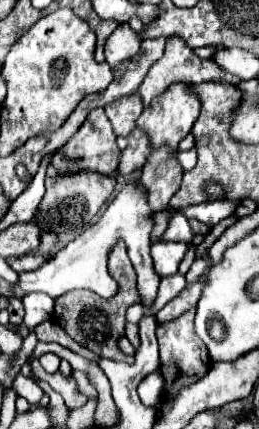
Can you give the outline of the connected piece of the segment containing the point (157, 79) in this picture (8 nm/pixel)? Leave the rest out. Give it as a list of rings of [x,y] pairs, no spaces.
[[[167,38],[165,54],[151,66],[151,70],[145,76],[145,80],[137,88],[137,92],[139,92],[139,96],[143,100],[143,106],[149,108],[151,102],[155,98],[159,98],[175,82],[181,82],[181,84],[197,84],[197,82],[229,82],[229,84],[239,84],[239,78],[223,72],[211,58],[207,58],[207,60],[197,58],[193,54],[193,50],[181,38]]]

